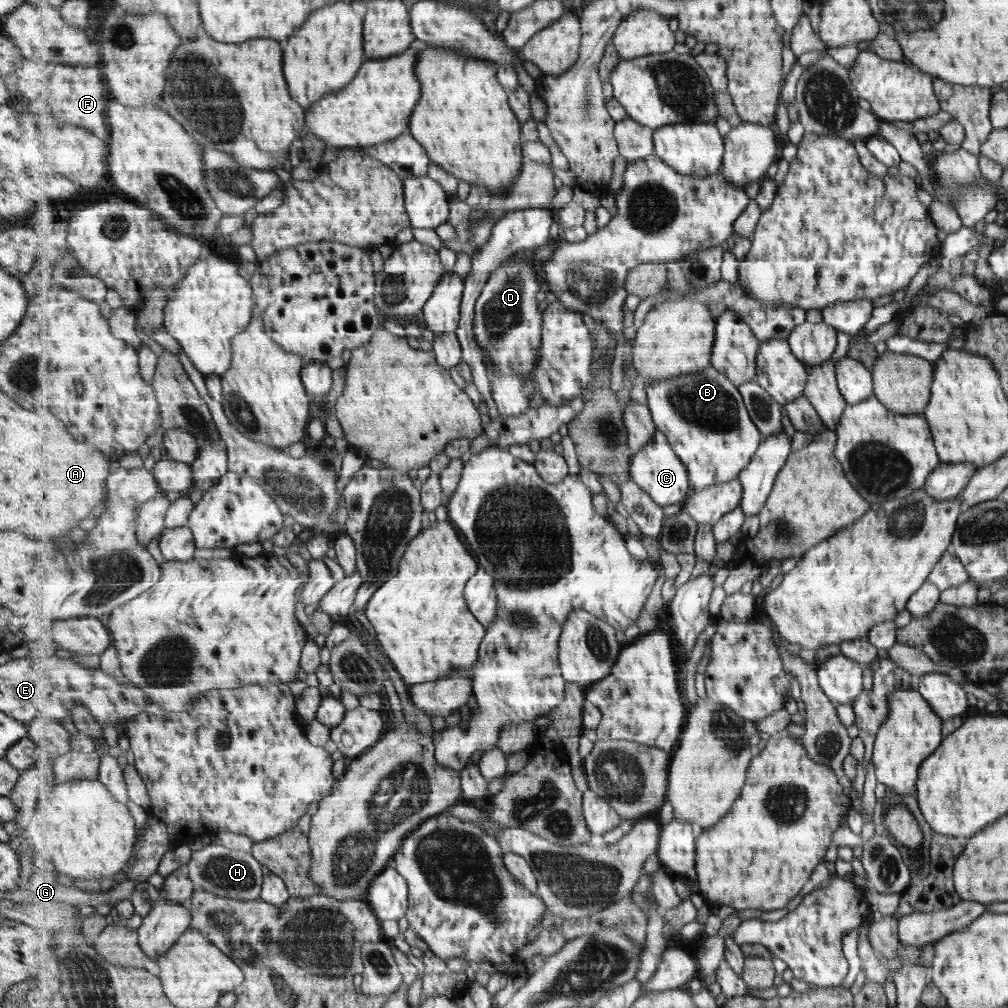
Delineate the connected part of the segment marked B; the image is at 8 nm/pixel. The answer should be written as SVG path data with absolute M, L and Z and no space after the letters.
M713 366L697 373L677 375L670 380L659 380L650 384L645 390L655 424L667 436L679 458L686 464L694 491L739 479L739 475L749 466L765 439L750 416L742 392L726 374L719 372Z

